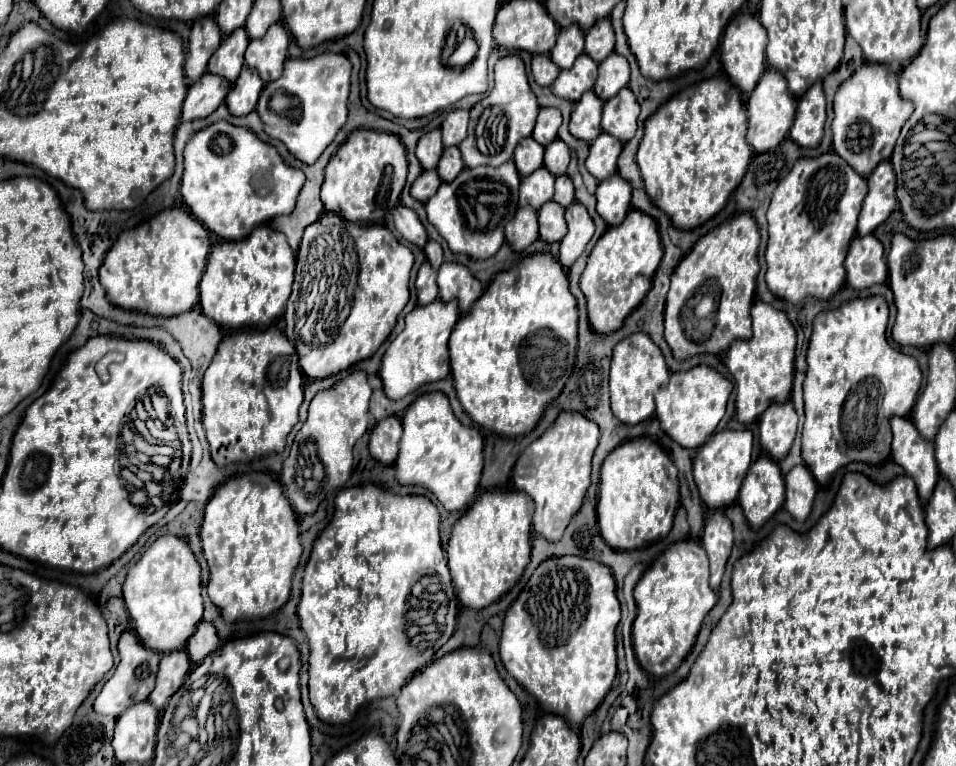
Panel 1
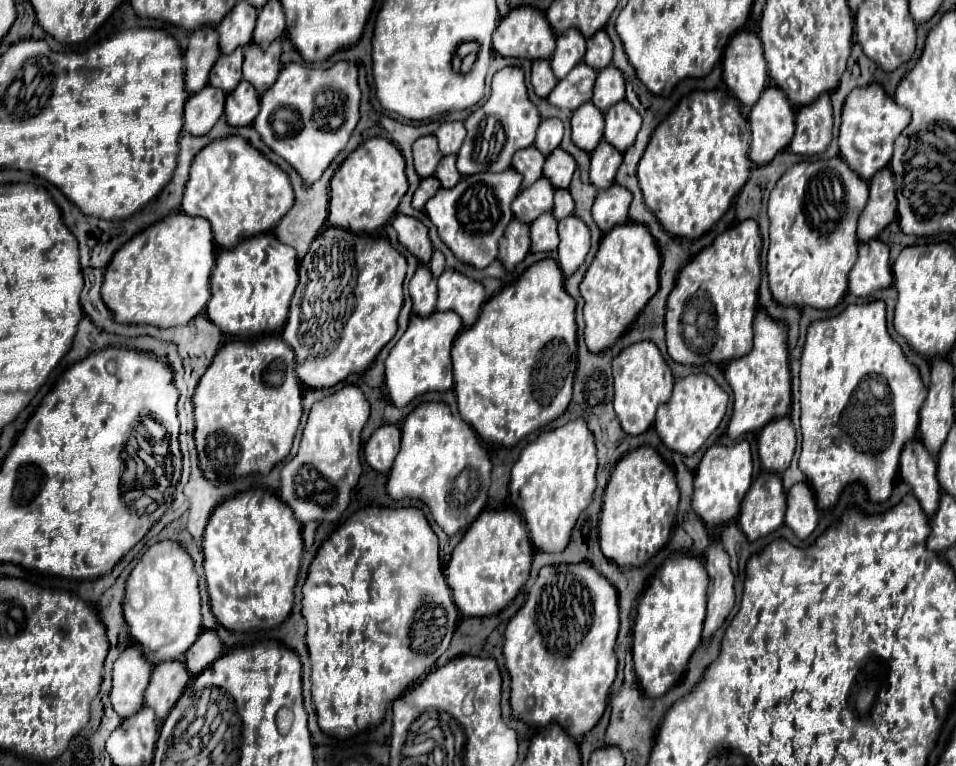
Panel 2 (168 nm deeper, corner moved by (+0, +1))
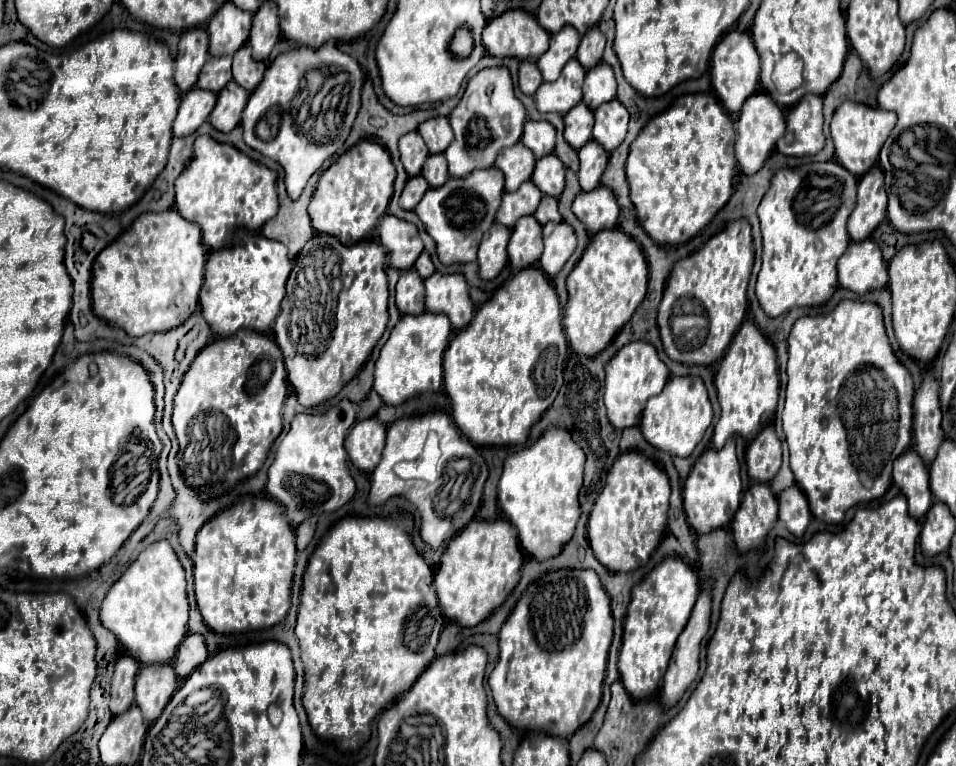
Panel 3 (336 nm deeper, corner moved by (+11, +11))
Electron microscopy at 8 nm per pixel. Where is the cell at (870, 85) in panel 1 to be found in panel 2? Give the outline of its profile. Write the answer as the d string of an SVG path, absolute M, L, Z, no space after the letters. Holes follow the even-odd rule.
M869 85L863 89L855 89L849 93L843 115L841 115L841 131L839 131L839 147L841 157L861 179L869 181L879 169L889 165L893 155L893 143L901 135L901 131L909 125L909 111L899 107L893 99L885 95L881 85Z

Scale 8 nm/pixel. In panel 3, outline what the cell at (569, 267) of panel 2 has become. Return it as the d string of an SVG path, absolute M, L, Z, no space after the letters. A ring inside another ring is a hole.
M550 221L544 225L542 235L544 235L544 253L540 257L540 269L548 277L554 277L564 267L568 257L574 253L576 233L572 225L568 225L566 221L560 223Z

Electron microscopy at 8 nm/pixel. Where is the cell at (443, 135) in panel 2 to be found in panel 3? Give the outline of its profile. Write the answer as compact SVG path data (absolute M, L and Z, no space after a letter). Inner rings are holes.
M432 117L418 127L418 133L426 141L430 153L442 153L452 141L452 129L446 117Z

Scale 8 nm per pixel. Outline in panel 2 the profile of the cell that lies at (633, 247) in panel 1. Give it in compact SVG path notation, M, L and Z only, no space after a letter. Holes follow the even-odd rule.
M623 223L613 227L599 245L599 251L589 265L579 291L585 299L585 343L591 353L601 353L609 349L617 337L621 337L637 315L643 311L647 301L657 293L659 287L659 267L661 255L649 229L639 223Z

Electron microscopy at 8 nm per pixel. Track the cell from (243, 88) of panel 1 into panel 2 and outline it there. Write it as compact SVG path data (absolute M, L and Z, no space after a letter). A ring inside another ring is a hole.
M241 81L235 91L227 95L225 103L225 117L227 123L233 127L247 127L255 121L259 113L259 95L255 93L249 81Z

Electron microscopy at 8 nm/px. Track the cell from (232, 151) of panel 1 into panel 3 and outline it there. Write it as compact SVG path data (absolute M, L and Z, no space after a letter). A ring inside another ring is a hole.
M202 135L194 143L194 157L174 183L176 211L202 229L202 239L210 249L230 243L236 227L260 229L278 211L276 171L252 161L234 145L218 143Z

